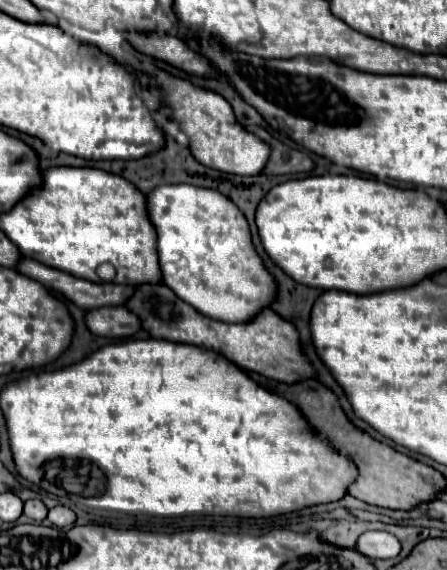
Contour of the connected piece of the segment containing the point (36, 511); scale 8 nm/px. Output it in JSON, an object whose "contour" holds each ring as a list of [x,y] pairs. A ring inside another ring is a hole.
{"contour":[[[29,499],[29,501],[25,501],[23,513],[25,513],[27,517],[35,519],[37,523],[41,523],[41,521],[47,517],[47,507],[45,507],[39,499]]]}

